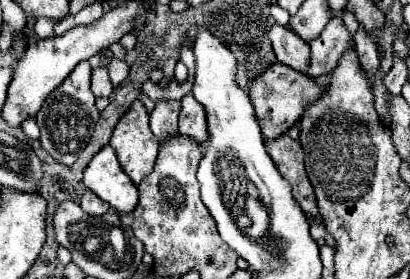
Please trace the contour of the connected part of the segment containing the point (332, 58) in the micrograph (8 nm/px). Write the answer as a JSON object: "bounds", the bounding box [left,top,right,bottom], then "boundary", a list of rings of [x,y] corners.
{"bounds":[308,17,352,77],"boundary":[[[342,17],[330,19],[330,23],[324,27],[322,35],[318,39],[310,41],[312,57],[310,57],[308,75],[310,77],[328,75],[334,69],[334,65],[338,63],[338,59],[342,57],[342,53],[348,49],[350,41],[352,41],[352,35],[344,27]]]}

